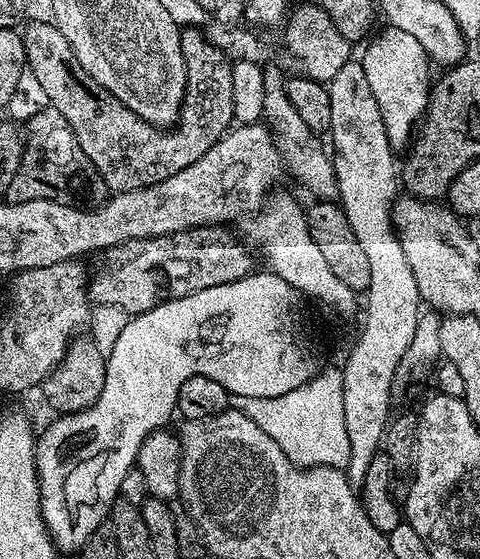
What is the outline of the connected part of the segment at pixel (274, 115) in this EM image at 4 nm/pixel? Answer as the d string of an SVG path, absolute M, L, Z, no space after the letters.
M263 69L264 78L264 112L262 113L265 125L270 127L270 132L274 136L274 143L278 145L278 151L282 153L283 163L287 167L294 169L294 174L311 190L318 200L334 200L338 196L338 181L334 171L334 158L329 153L326 154L318 147L315 135L300 120L296 108L292 108L292 100L288 100L286 91L286 78L278 70Z

